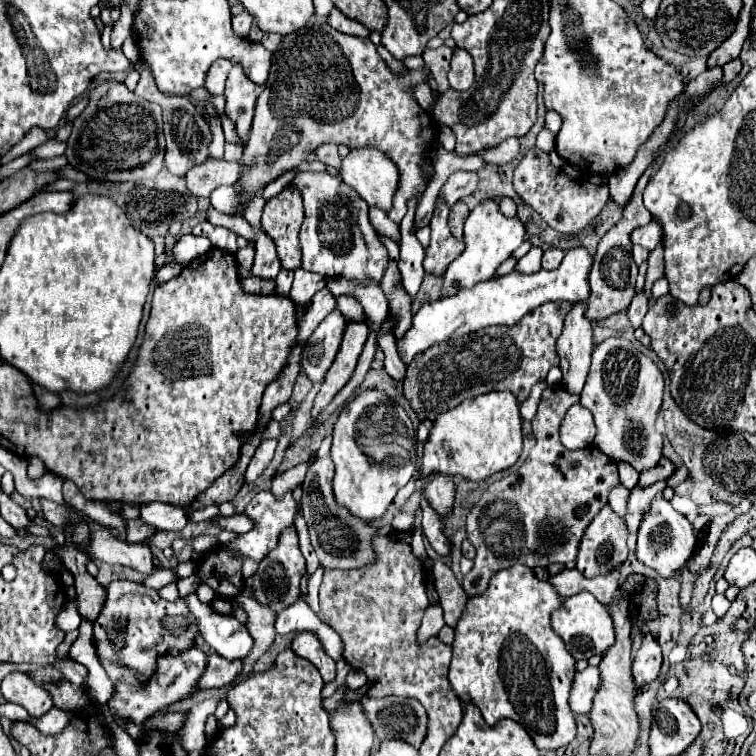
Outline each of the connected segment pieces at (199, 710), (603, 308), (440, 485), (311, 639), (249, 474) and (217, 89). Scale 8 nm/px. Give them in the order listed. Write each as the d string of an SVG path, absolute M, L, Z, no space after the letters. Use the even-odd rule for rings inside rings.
M208 698L198 704L194 704L188 710L188 718L184 728L178 732L182 734L182 746L186 746L188 752L192 750L202 750L206 746L206 734L204 734L204 724L210 714L214 714L220 698Z
M642 176L630 202L626 204L626 210L622 214L622 220L610 228L604 238L598 244L598 252L594 256L594 266L590 272L590 296L588 296L588 308L586 308L586 318L590 322L598 322L610 314L622 312L630 306L632 298L636 296L636 276L638 276L638 266L630 254L630 232L634 228L646 226L652 220L652 214L646 210L646 206L642 204L642 192L646 188L648 176Z
M430 474L424 486L424 496L438 514L448 514L454 504L454 482L452 476Z
M310 632L298 633L291 646L294 653L306 660L310 660L322 674L324 682L332 682L336 676L336 664L334 660L324 652L322 642Z
M264 439L260 442L256 454L254 454L252 460L250 460L250 466L246 468L246 474L244 474L244 482L246 482L246 484L254 482L254 480L268 468L268 464L270 464L272 458L274 458L274 450L276 450L277 445L277 439Z
M216 60L206 76L206 90L212 94L212 96L218 96L224 92L224 82L226 82L226 76L230 72L232 64L230 60Z

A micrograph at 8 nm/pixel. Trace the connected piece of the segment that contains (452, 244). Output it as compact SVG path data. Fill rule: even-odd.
M438 200L432 222L430 222L432 238L430 238L430 246L426 248L426 258L424 258L424 270L428 274L442 276L448 264L462 254L462 240L456 240L448 228L448 212L450 208L442 200Z

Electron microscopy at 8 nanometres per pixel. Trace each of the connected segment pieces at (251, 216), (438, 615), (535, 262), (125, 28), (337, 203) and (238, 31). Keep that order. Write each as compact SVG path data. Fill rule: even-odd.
M255 195L248 200L246 204L246 210L244 210L244 218L254 224L254 226L260 226L260 218L262 218L262 208L264 208L264 198L260 195Z
M436 604L436 606L428 606L426 612L424 612L424 618L422 618L422 626L418 628L418 644L424 644L428 638L436 636L440 632L440 628L444 626L444 618L442 618L442 608Z
M532 246L530 252L526 256L522 256L516 264L516 272L522 272L522 274L534 274L538 272L542 266L540 266L540 258L542 258L542 248L540 246Z
M122 4L122 14L120 14L118 22L112 28L112 46L114 48L122 48L124 40L132 32L132 22L134 22L134 14L130 12L130 8L126 4Z
M300 172L290 186L300 190L306 210L300 230L302 268L328 278L344 276L358 282L380 282L388 264L388 252L368 220L368 204L356 190L328 172Z
M242 12L242 14L234 16L234 18L232 18L232 30L234 30L234 34L240 36L240 38L246 38L248 32L250 32L252 20L254 20L254 16L248 14L248 12Z

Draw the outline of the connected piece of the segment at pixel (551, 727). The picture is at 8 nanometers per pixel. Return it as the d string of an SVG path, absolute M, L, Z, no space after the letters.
M516 564L496 572L484 594L468 598L464 614L456 624L452 642L454 656L450 664L450 684L462 702L472 702L480 708L484 720L494 726L502 718L520 722L540 750L558 750L576 736L576 720L568 704L570 682L574 678L576 660L570 658L564 642L550 626L550 614L562 604L556 590L540 580L528 566Z

